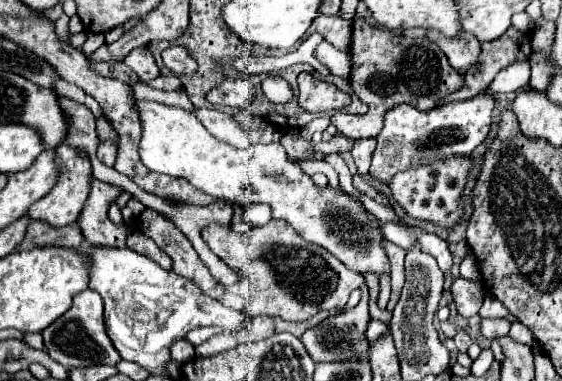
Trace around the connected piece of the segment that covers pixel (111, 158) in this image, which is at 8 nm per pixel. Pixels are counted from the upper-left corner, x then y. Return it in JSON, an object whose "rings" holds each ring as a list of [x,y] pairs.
{"rings":[[[110,142],[98,144],[98,160],[112,168],[112,166],[114,166],[114,162],[116,162],[116,146],[114,146],[114,144],[110,144]]]}

